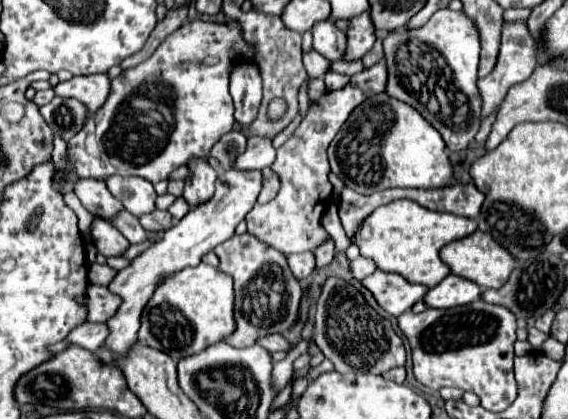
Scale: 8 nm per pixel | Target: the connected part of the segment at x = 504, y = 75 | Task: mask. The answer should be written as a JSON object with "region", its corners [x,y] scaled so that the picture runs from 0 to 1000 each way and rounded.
{"region":[[[903,53],[903,57],[889,57],[886,62],[886,91],[882,91],[882,119],[879,119],[879,134],[875,134],[875,153],[868,162],[868,172],[843,191],[840,205],[843,205],[843,224],[850,234],[850,282],[854,286],[857,277],[871,272],[893,224],[893,215],[903,205],[903,200],[914,200],[921,191],[928,191],[935,181],[935,172],[945,162],[945,138],[942,138],[942,95],[935,91],[931,72],[928,72],[928,57],[924,53]]]}

